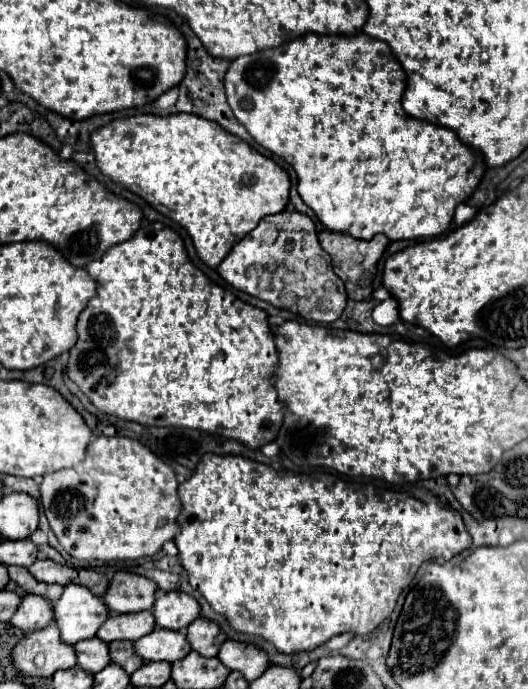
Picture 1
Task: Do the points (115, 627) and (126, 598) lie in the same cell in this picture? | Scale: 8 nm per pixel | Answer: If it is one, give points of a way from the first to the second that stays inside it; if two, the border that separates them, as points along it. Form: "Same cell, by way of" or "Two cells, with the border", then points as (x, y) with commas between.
Two cells, with the border (112, 614), (129, 614), (143, 612), (144, 610), (151, 610)

